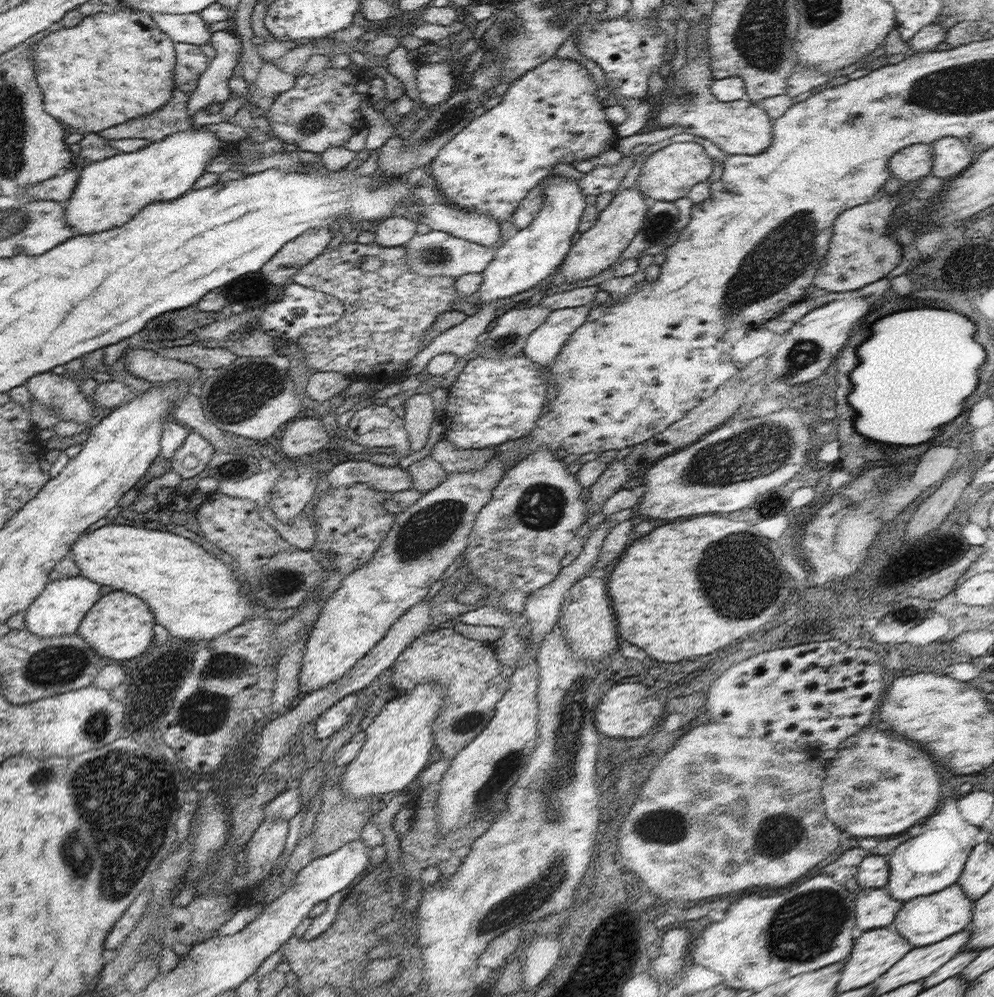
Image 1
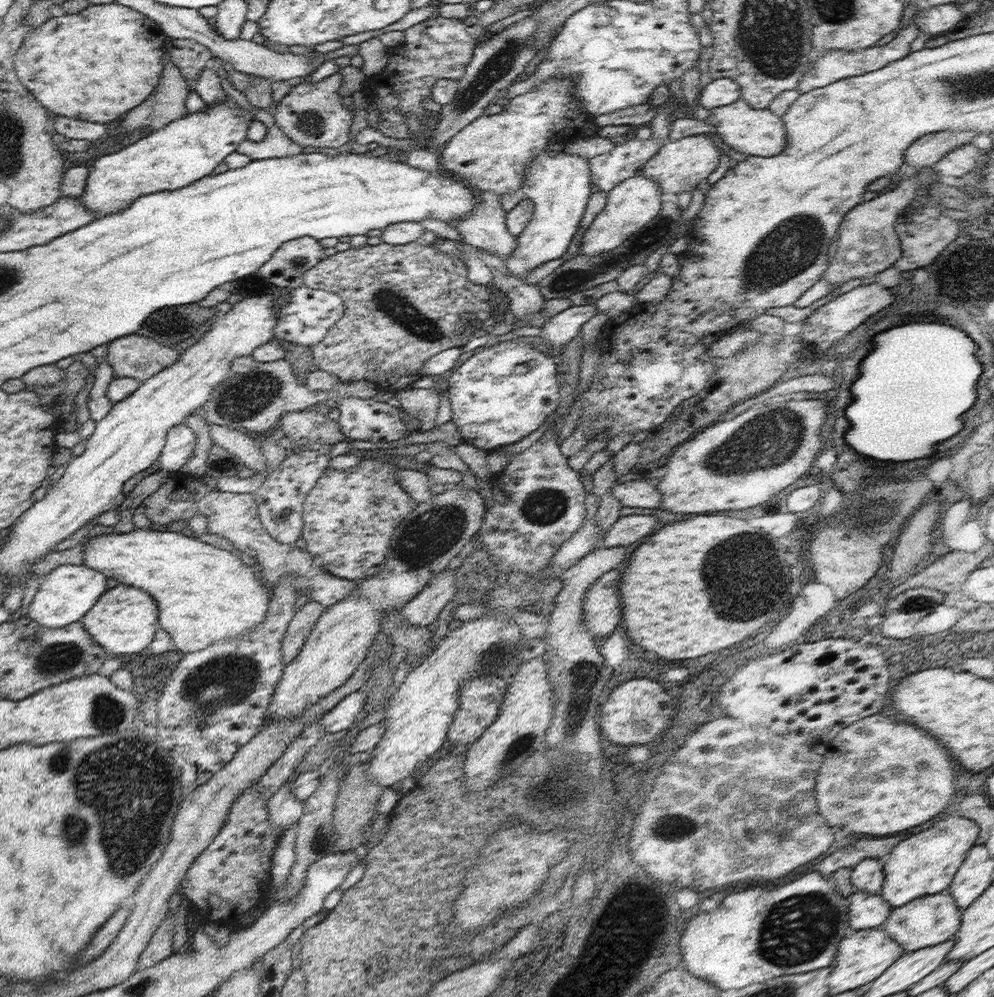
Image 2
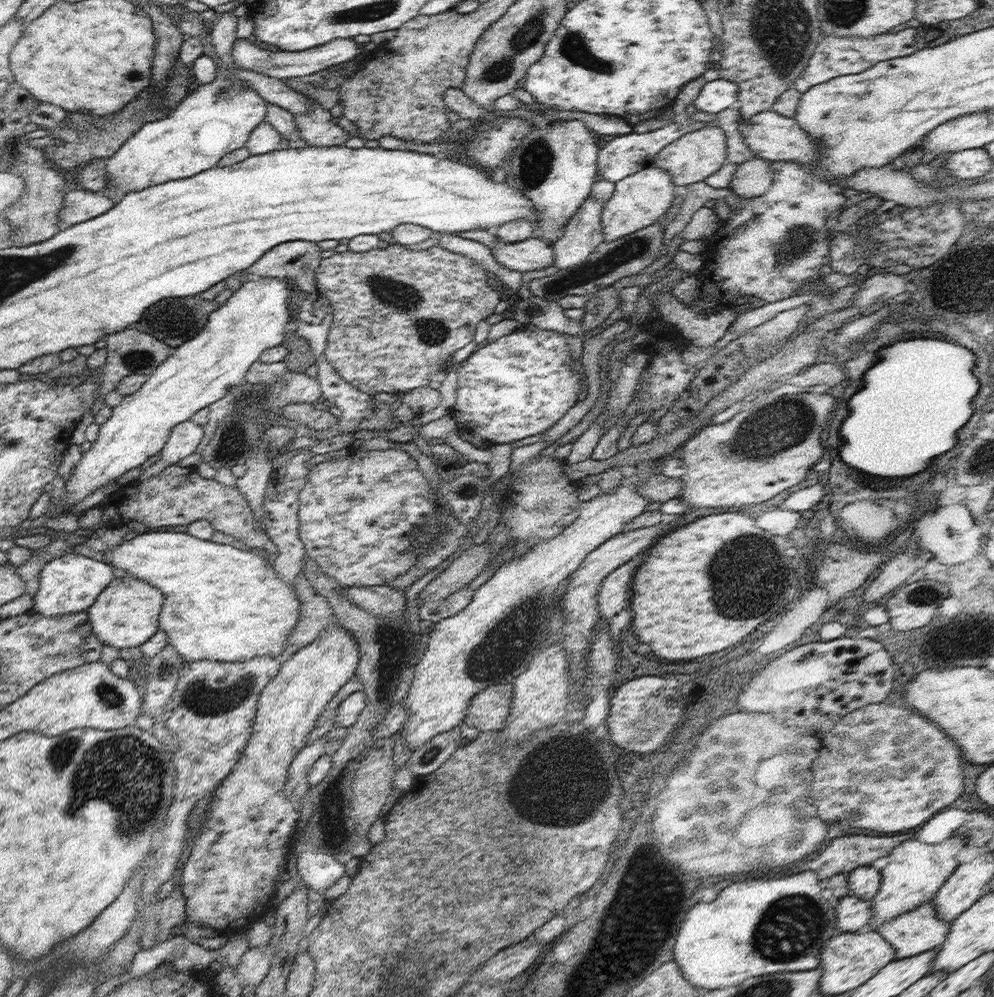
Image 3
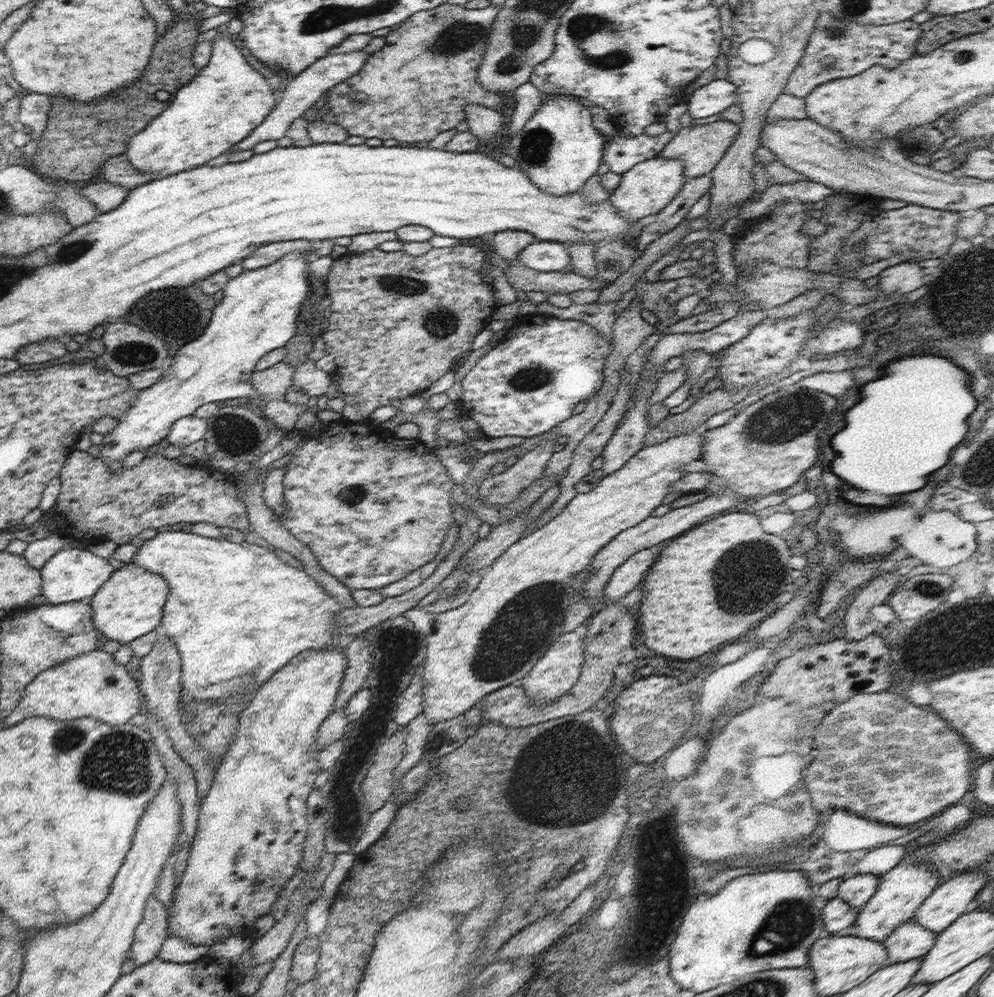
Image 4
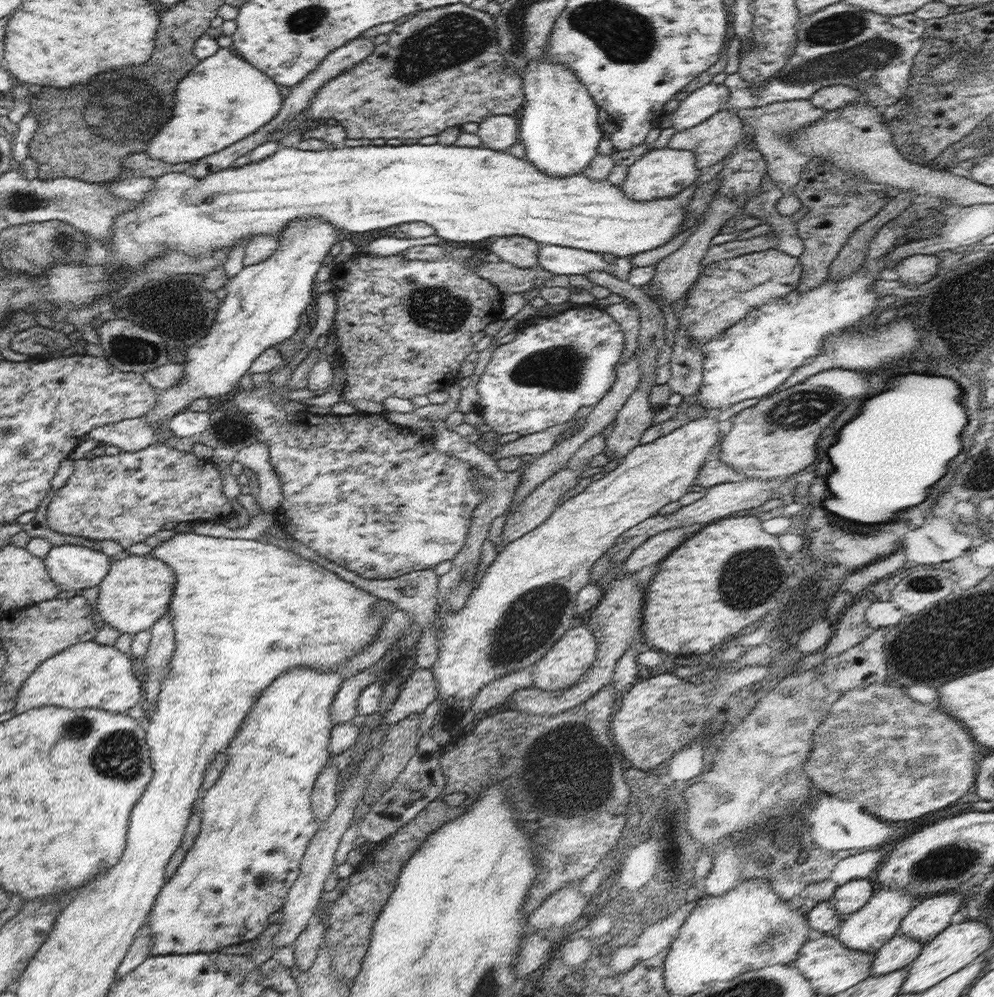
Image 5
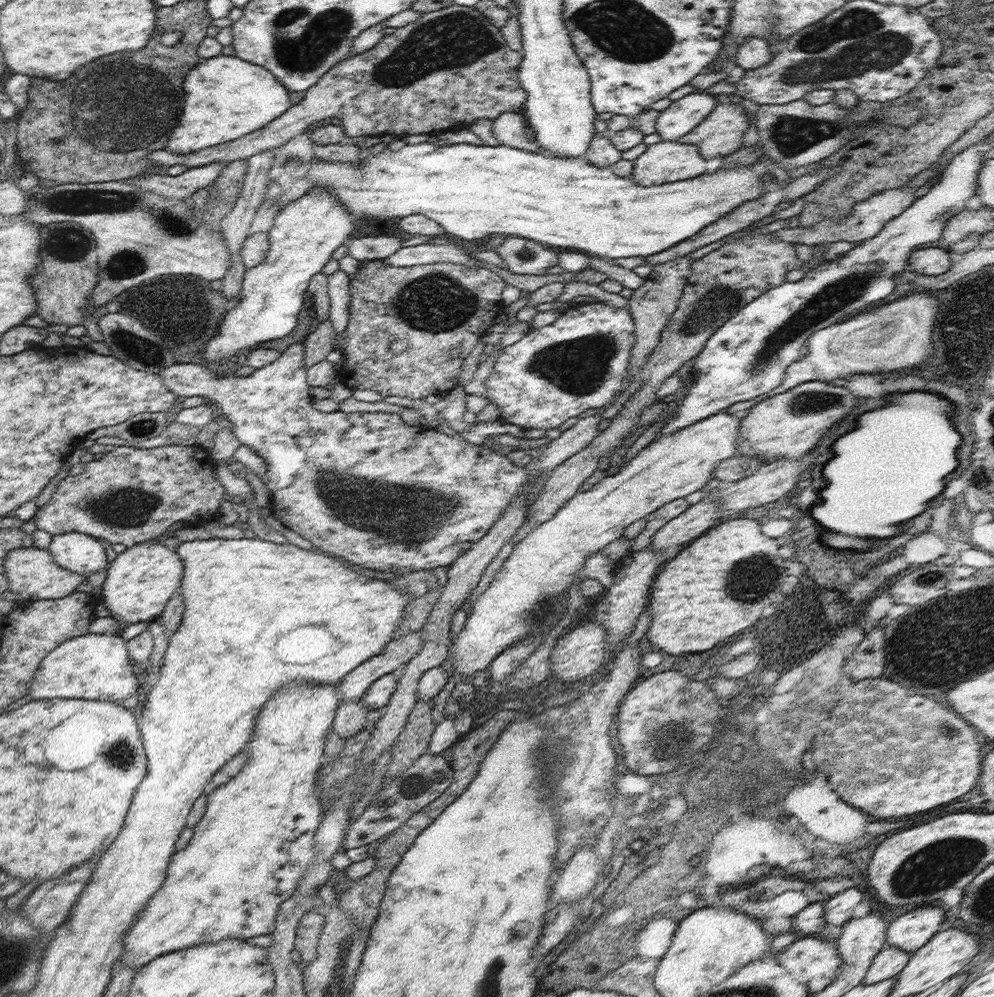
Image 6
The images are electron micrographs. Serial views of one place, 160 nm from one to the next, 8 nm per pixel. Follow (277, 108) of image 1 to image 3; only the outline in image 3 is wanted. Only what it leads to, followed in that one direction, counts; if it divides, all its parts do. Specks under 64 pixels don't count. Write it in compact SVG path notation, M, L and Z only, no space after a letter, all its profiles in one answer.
M318 101L309 113L295 115L299 138L314 147L340 146L349 139L349 133L333 120L330 111Z

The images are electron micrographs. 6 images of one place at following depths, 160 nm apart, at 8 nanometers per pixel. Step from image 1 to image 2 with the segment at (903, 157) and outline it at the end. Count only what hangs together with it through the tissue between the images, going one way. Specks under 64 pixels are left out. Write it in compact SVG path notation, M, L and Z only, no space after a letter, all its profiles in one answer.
M941 130L921 136L906 149L903 162L914 166L918 171L925 166L932 167L953 148L964 143L972 143L973 138L978 134L978 132L969 132L968 130L960 132Z

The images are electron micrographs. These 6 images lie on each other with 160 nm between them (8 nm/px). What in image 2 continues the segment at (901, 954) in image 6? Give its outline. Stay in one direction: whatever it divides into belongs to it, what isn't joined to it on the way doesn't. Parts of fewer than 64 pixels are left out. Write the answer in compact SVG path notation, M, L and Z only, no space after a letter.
M942 891L938 894L921 896L904 906L894 907L887 921L880 928L890 935L904 952L914 952L919 951L920 948L943 943L959 932L962 913L950 892Z

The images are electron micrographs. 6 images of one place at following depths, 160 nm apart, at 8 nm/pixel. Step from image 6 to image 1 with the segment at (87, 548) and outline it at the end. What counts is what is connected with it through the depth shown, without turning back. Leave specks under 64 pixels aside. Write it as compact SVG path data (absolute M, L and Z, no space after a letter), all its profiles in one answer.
M85 576L51 580L42 594L25 610L25 627L38 636L62 636L77 633L82 619L101 597L100 585Z

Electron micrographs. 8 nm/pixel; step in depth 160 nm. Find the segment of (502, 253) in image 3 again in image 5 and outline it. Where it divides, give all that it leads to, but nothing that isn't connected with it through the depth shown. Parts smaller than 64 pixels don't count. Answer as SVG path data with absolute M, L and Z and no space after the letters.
M541 244L538 265L554 275L566 276L586 275L591 270L609 272L610 268L600 253L551 244Z

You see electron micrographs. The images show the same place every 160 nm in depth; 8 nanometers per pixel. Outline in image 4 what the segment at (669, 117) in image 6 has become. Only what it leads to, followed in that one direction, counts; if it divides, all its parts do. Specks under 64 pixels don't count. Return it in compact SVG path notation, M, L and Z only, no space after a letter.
M715 79L695 90L686 100L687 111L693 119L717 115L738 102L735 84L725 79Z

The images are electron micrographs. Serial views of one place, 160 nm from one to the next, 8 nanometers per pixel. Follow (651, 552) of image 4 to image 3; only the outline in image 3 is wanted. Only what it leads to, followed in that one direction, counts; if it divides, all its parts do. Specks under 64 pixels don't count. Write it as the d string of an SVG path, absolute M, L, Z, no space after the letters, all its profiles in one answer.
M644 552L640 556L634 556L630 562L621 564L614 572L606 575L602 581L598 593L598 610L603 620L614 618L620 610L624 610L630 602L630 590L632 590L632 576L636 568L644 562Z

